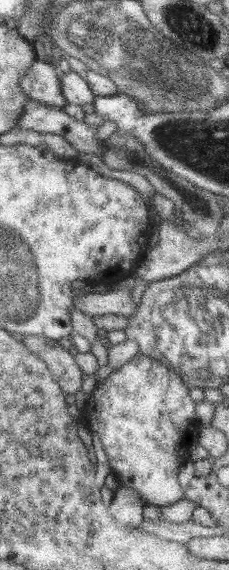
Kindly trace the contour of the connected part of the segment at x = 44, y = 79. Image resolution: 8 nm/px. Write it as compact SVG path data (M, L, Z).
M35 59L28 72L21 76L19 87L27 95L27 100L62 108L68 102L61 93L58 75L59 72L57 67L53 67L53 62Z

